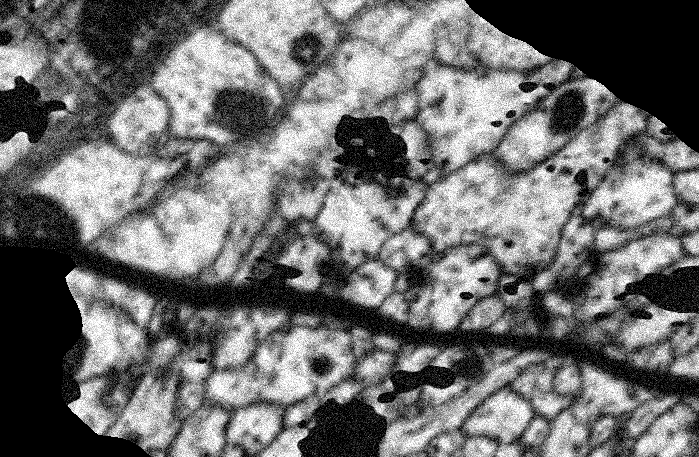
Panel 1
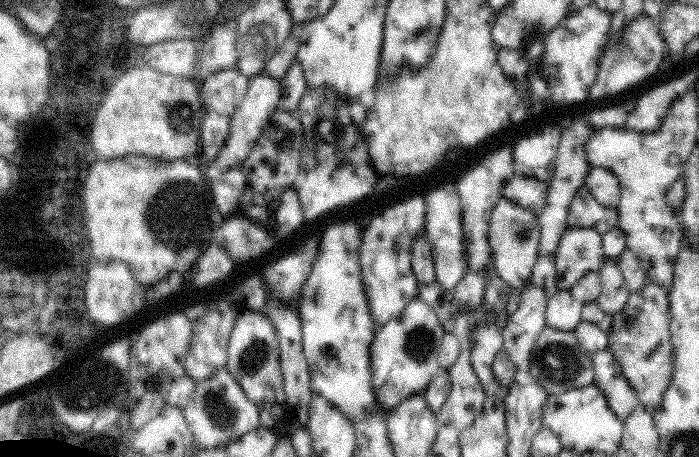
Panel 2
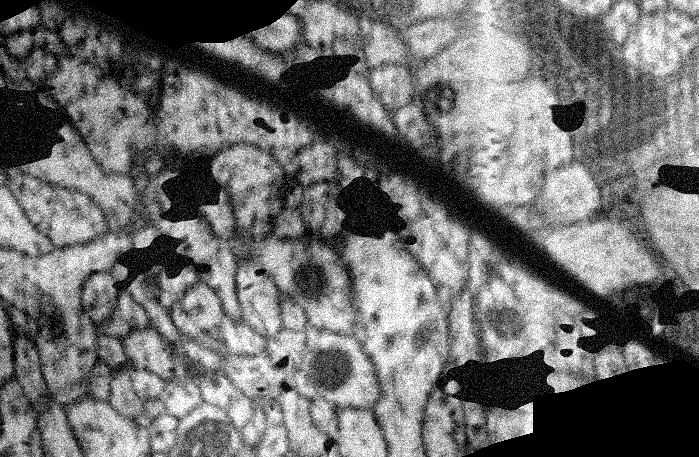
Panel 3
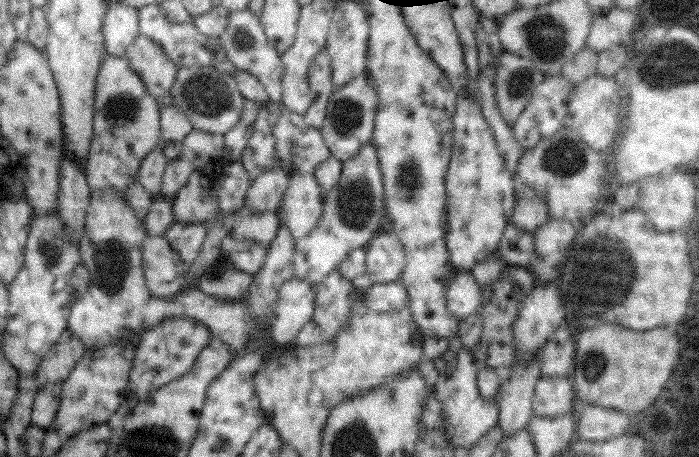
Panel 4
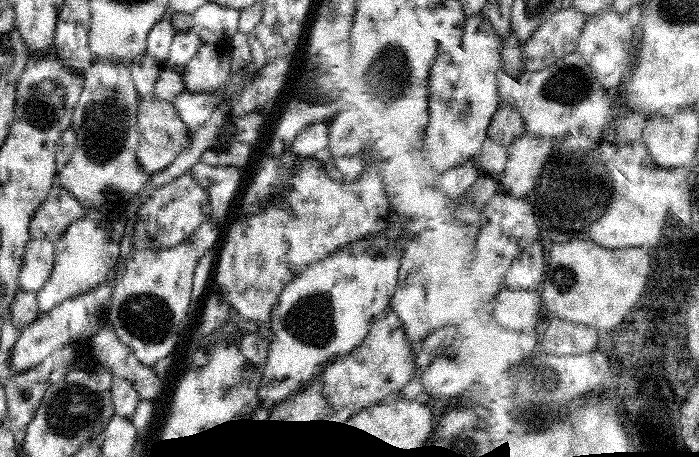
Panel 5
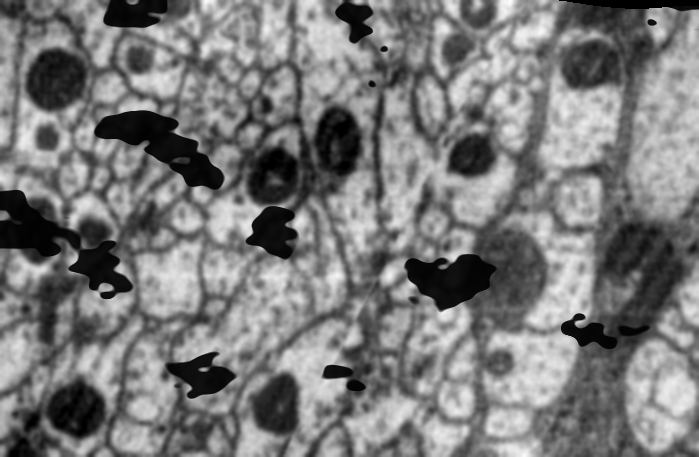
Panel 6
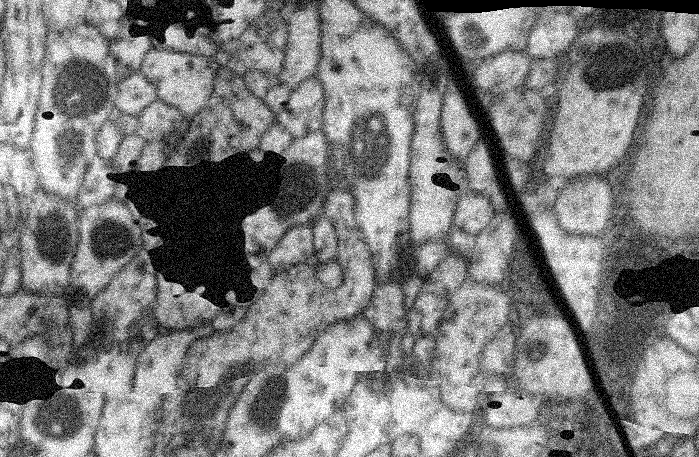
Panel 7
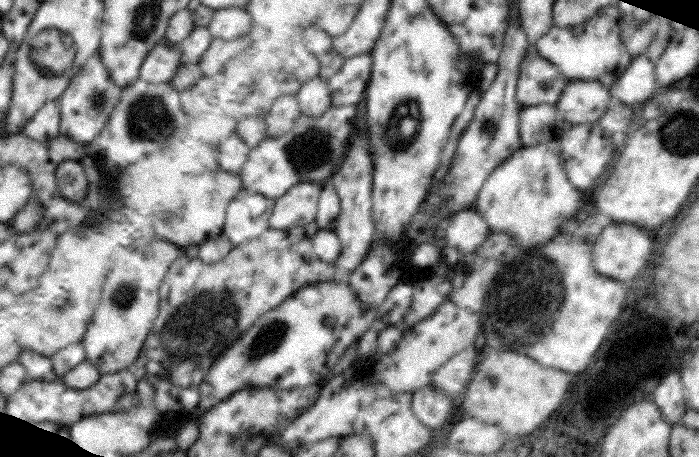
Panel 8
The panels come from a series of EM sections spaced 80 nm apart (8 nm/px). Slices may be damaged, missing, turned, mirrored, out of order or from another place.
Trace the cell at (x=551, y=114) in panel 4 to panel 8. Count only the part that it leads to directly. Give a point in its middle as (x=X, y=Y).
(x=538, y=124)

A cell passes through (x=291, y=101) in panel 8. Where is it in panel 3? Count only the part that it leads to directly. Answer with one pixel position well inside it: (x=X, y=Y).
(x=261, y=310)

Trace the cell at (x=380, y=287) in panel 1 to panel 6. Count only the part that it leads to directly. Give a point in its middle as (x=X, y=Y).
(x=303, y=226)

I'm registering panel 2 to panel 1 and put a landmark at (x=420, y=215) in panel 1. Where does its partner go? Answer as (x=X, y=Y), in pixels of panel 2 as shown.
(x=381, y=144)

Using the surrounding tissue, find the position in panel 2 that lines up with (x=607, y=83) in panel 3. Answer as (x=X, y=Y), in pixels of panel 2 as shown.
(x=38, y=202)

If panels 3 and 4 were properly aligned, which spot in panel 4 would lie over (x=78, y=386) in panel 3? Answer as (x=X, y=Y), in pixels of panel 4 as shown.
(x=111, y=201)

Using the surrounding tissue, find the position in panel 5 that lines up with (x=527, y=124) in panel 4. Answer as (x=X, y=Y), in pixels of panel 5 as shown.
(x=537, y=54)

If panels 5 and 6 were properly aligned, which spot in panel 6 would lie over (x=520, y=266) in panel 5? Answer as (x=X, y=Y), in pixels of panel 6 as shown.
(x=458, y=358)

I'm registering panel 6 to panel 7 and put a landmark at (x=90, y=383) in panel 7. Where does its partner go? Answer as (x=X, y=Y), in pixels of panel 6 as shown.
(x=79, y=370)

